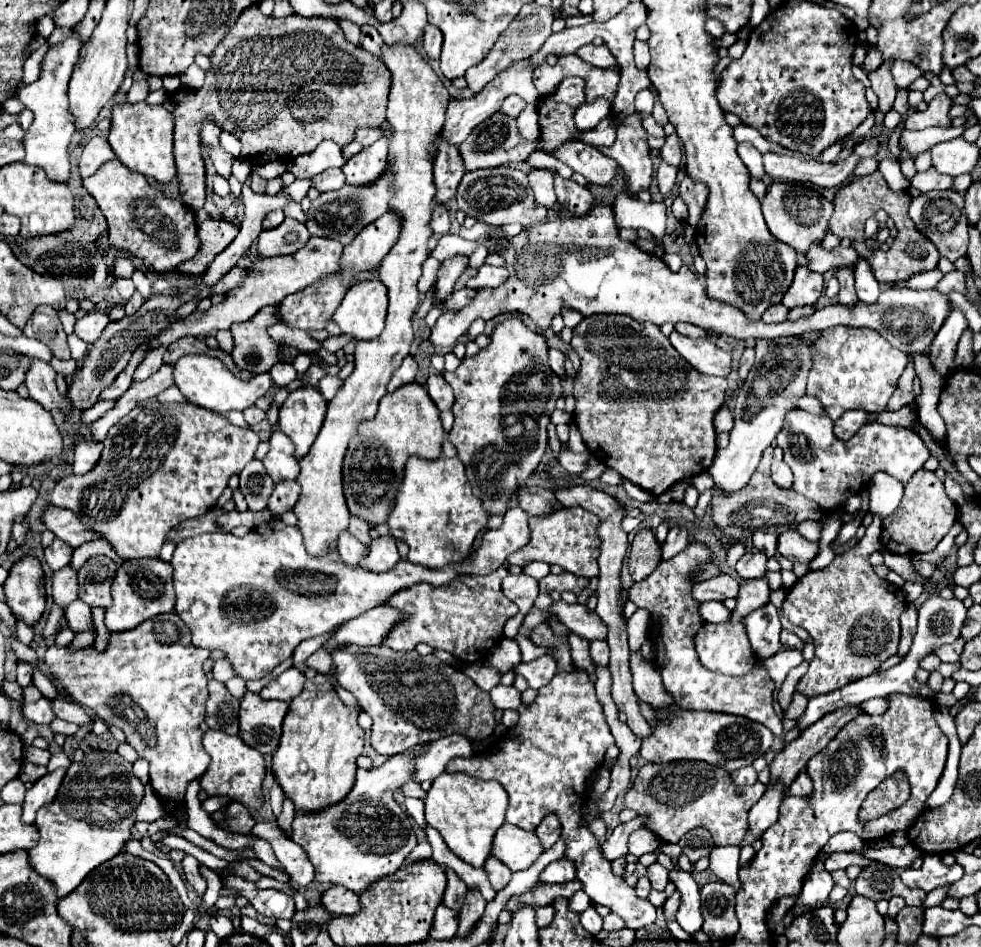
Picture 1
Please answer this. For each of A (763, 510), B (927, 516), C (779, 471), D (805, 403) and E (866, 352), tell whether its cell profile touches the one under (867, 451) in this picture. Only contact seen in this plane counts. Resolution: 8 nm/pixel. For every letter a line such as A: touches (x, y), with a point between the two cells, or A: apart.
A: touches (808, 498)
B: touches (912, 475)
C: touches (787, 464)
D: touches (810, 412)
E: touches (829, 417)

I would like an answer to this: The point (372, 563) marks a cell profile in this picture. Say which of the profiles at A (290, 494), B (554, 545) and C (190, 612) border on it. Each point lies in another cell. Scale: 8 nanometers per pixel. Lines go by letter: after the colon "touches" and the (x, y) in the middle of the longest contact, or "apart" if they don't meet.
A: apart
B: apart
C: touches (379, 571)

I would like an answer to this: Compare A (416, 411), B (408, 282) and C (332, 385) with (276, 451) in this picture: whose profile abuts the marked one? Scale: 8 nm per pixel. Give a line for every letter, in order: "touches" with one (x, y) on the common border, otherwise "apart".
A: apart
B: touches (299, 470)
C: apart

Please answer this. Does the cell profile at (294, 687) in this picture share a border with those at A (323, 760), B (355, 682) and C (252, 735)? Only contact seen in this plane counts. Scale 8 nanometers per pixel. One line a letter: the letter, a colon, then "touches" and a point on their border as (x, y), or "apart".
A: touches (299, 692)
B: apart
C: touches (273, 699)

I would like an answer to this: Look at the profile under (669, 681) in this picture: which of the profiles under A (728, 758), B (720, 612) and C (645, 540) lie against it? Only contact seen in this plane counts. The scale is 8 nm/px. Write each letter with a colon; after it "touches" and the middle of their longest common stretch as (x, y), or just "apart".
A: touches (730, 714)
B: touches (699, 614)
C: touches (650, 573)

